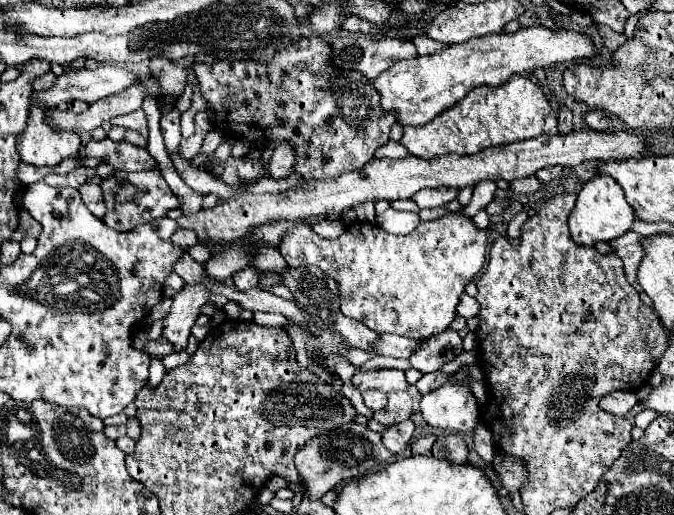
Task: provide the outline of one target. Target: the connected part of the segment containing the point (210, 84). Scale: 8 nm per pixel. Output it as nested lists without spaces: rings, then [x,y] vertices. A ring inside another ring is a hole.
[[[299,38],[287,50],[277,52],[269,62],[255,60],[217,60],[213,64],[195,64],[195,72],[199,78],[201,94],[213,108],[211,114],[199,112],[195,116],[195,134],[181,140],[179,154],[187,160],[197,156],[205,134],[211,126],[229,132],[235,138],[249,138],[255,144],[261,144],[261,136],[265,142],[277,140],[293,140],[297,144],[297,174],[313,180],[337,178],[343,172],[357,170],[365,162],[373,158],[377,146],[389,140],[389,130],[397,122],[395,112],[385,112],[381,108],[381,94],[375,90],[373,80],[363,76],[361,72],[347,72],[333,66],[333,46],[323,38]]]

